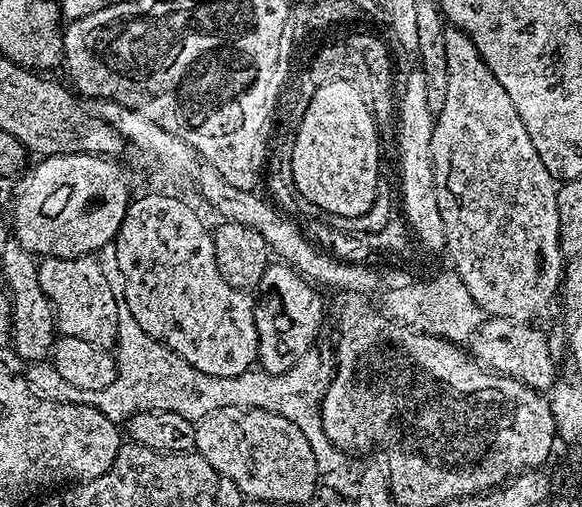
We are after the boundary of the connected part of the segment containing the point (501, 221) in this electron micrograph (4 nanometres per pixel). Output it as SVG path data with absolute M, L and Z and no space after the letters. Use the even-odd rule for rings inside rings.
M447 26L443 29L443 41L445 42L445 66L449 87L445 89L445 106L434 117L435 129L432 132L432 170L435 175L437 203L441 210L441 219L445 224L445 238L447 239L445 252L451 255L455 263L454 271L459 274L463 284L478 307L488 317L511 316L513 319L526 321L538 312L543 312L551 304L551 299L559 296L559 285L563 283L563 269L565 257L559 248L559 223L557 222L557 187L556 177L541 162L541 154L537 154L537 146L533 146L533 138L529 138L529 130L525 130L525 122L517 114L517 106L513 106L513 98L497 82L493 70L481 58L477 46L459 28Z

